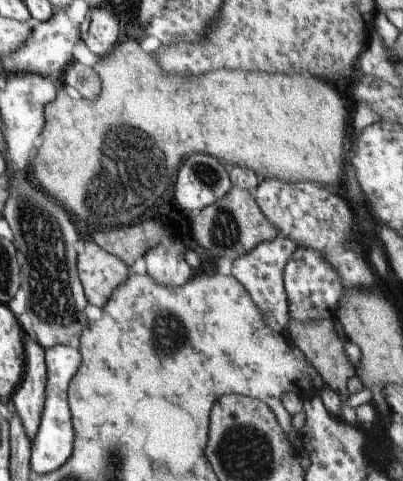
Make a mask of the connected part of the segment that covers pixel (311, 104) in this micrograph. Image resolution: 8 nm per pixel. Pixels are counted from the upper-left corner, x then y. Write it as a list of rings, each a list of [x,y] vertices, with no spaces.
[[[128,38],[121,44],[114,45],[113,49],[102,55],[96,62],[94,70],[99,73],[101,82],[100,94],[93,99],[76,99],[70,101],[69,96],[58,92],[57,97],[46,105],[44,114],[44,124],[41,134],[40,150],[36,160],[33,159],[34,166],[29,170],[30,178],[36,178],[36,184],[40,188],[44,188],[48,194],[52,194],[55,198],[74,216],[78,216],[80,220],[88,222],[90,226],[98,229],[111,229],[116,226],[126,226],[132,224],[132,220],[136,220],[140,215],[144,214],[144,210],[148,210],[150,206],[156,204],[156,200],[168,190],[168,182],[174,182],[178,166],[176,162],[180,162],[180,158],[188,158],[188,154],[212,154],[218,160],[224,160],[228,164],[242,164],[244,168],[250,168],[260,177],[260,179],[280,179],[290,182],[311,182],[317,185],[323,185],[327,188],[336,188],[336,184],[340,184],[342,170],[344,170],[345,157],[348,148],[349,137],[351,136],[352,128],[350,126],[349,112],[346,111],[346,106],[342,104],[342,98],[338,91],[330,86],[327,82],[316,80],[312,76],[302,76],[302,74],[260,74],[258,70],[214,70],[208,72],[200,78],[180,78],[180,76],[168,76],[160,70],[159,62],[152,52],[145,52],[140,45],[140,41],[134,38]]]

